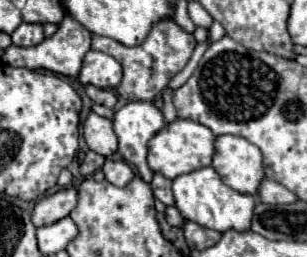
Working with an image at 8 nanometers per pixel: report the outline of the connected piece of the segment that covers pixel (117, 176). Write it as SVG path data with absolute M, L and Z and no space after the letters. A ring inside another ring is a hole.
M107 159L105 165L103 165L103 173L105 173L105 179L117 187L125 187L133 177L135 177L135 171L129 163L125 161L113 161L113 159Z

